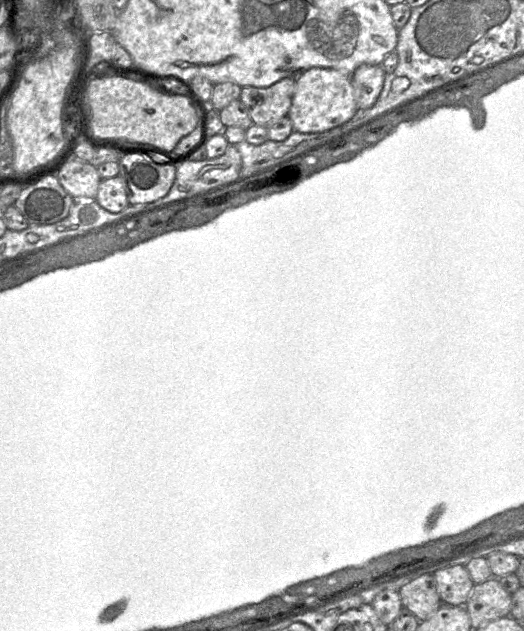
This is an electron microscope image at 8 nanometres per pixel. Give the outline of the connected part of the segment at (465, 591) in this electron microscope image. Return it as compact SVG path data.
M464 566L439 570L433 579L442 605L465 606L473 590L474 582Z

